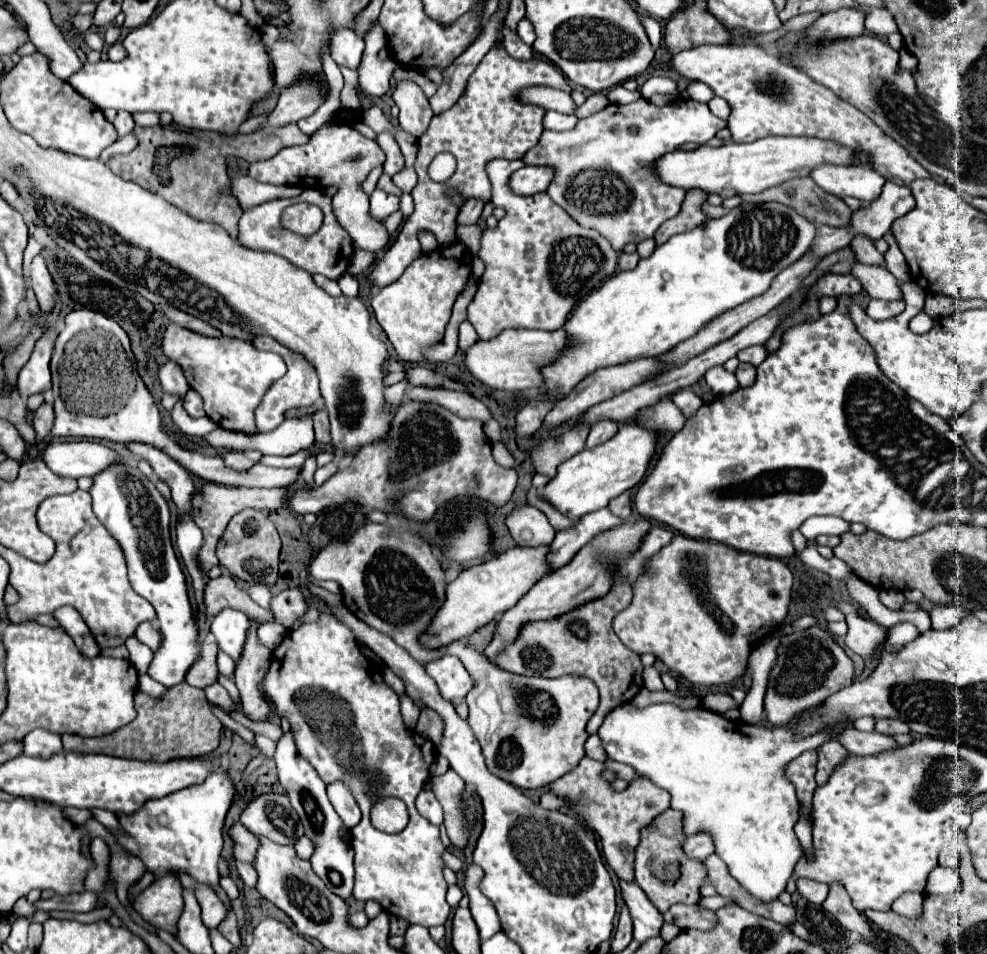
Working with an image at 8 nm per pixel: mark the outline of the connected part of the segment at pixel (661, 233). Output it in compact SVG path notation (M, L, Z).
M688 191L686 193L686 199L682 203L682 209L676 217L668 219L668 223L664 223L656 235L654 235L654 241L656 245L662 245L664 241L668 241L674 233L688 233L692 231L694 227L700 227L704 225L704 221L708 221L710 217L704 213L702 205L706 203L708 195L702 193L702 191Z

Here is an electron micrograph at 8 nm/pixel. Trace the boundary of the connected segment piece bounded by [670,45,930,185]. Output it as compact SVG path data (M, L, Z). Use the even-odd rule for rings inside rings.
M702 45L672 55L670 71L690 81L706 83L718 97L728 101L732 109L728 129L736 143L748 143L768 135L820 137L852 149L856 163L860 161L860 165L866 165L882 177L900 177L906 185L918 177L930 177L904 147L884 135L862 111L842 101L820 83L814 83L804 71L780 61L772 51L754 45Z

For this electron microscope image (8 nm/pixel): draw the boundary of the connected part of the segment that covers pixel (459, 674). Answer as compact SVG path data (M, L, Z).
M444 655L436 661L426 663L426 671L436 681L440 695L444 699L462 701L472 687L472 679L470 679L468 671L464 669L462 661L452 655Z

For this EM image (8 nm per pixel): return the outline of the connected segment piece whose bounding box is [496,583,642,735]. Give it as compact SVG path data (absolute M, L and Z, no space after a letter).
M618 583L602 599L594 599L554 621L540 621L524 625L518 639L496 657L496 665L504 671L514 671L516 675L528 677L560 677L566 673L576 673L592 679L600 689L600 705L586 725L592 735L602 725L608 711L616 705L630 701L642 689L642 663L640 657L630 651L614 633L612 621L624 611L632 601L632 587L628 583Z

